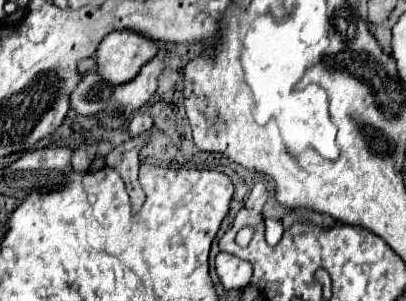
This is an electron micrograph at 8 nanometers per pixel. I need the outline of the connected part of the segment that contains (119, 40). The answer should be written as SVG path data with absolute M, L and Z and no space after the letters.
M116 30L108 34L96 50L98 72L112 86L124 84L132 80L156 52L158 44L152 38L140 36L134 30Z

